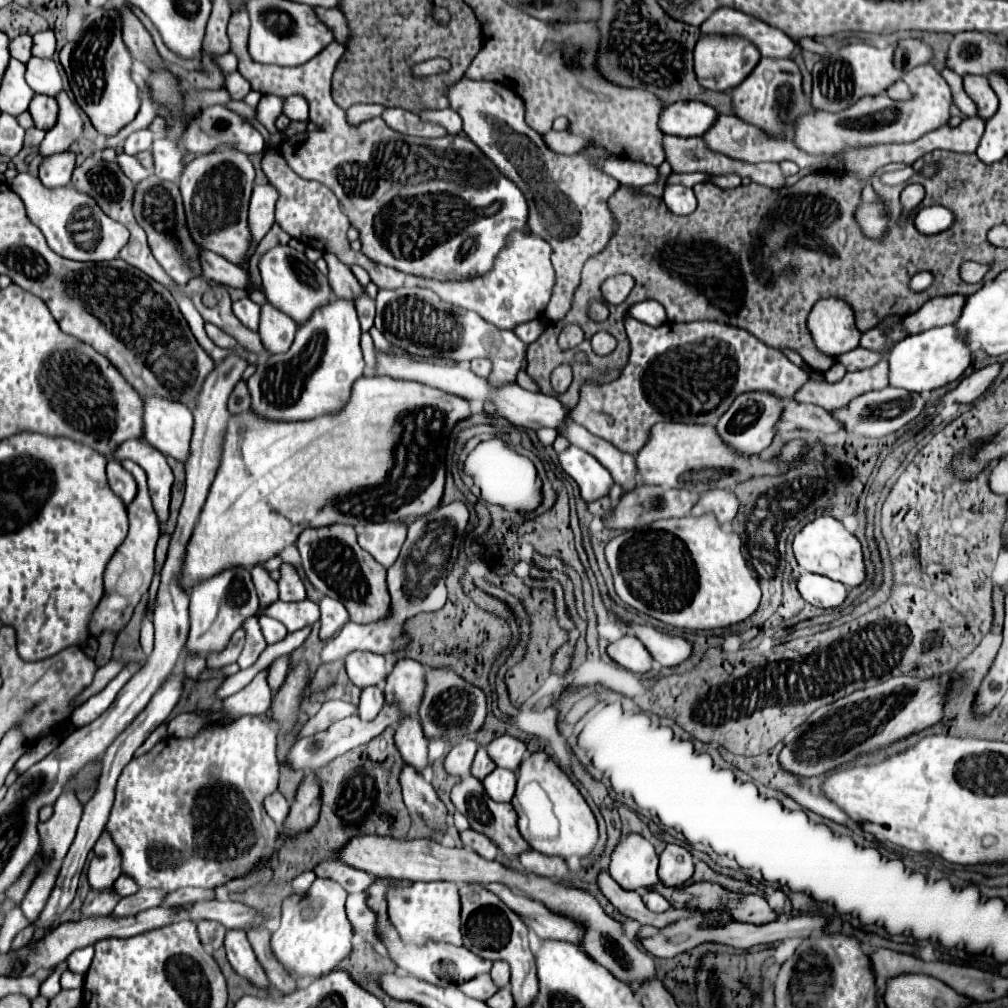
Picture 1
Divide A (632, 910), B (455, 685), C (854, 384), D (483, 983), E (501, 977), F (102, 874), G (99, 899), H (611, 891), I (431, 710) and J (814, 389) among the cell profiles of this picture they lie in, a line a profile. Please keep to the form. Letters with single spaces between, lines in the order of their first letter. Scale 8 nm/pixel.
A H
B I
C J
D
E
F
G

